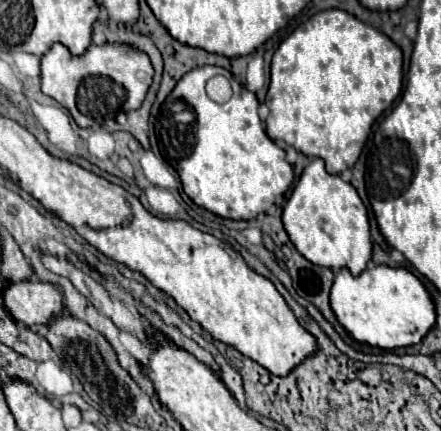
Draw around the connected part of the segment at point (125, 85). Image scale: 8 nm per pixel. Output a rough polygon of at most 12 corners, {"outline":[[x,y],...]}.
{"outline":[[54,44],[42,92],[80,128],[138,110],[154,68],[128,44]]}

